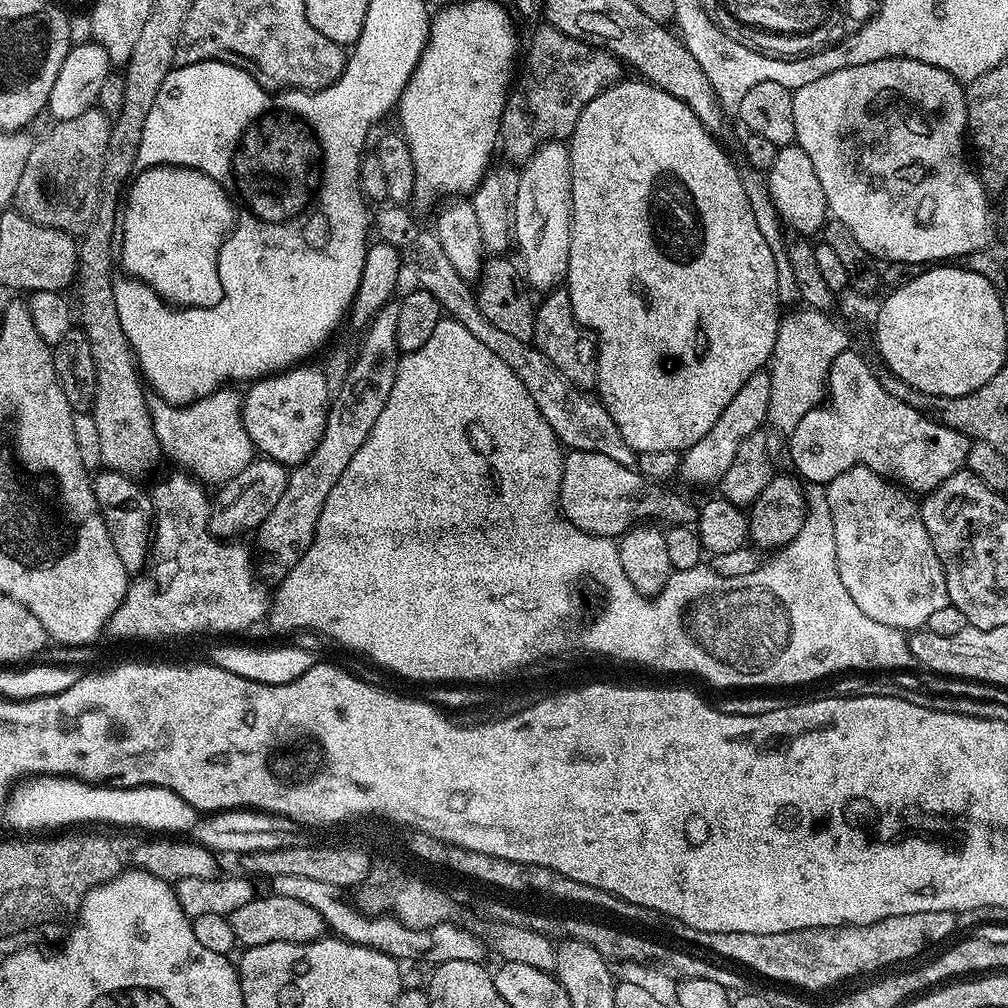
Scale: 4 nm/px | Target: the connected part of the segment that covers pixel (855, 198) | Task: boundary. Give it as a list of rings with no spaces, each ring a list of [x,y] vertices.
[[[891,56],[878,62],[870,62],[868,65],[847,66],[846,69],[835,70],[834,73],[825,74],[822,78],[793,91],[795,143],[799,144],[802,150],[806,150],[806,154],[810,154],[810,162],[814,162],[814,174],[818,174],[818,182],[822,182],[822,194],[826,194],[829,213],[846,226],[850,226],[862,250],[866,250],[874,258],[885,256],[886,259],[897,260],[900,264],[927,265],[929,262],[952,262],[971,252],[982,250],[993,239],[994,208],[993,205],[992,208],[988,205],[989,189],[981,173],[972,172],[967,158],[964,157],[968,130],[964,89],[965,85],[961,81],[946,74],[946,70],[938,66],[911,60],[908,56]]]

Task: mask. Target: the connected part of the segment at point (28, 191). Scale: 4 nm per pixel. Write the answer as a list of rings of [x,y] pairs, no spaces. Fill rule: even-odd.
[[[94,106],[78,118],[57,120],[53,128],[41,140],[37,139],[30,150],[30,158],[26,158],[26,166],[22,169],[22,178],[18,178],[18,190],[14,201],[15,211],[21,212],[28,220],[47,228],[57,228],[69,234],[83,234],[94,222],[94,214],[100,201],[100,183],[104,177],[104,159],[108,153],[108,143],[112,133],[112,120],[103,109]]]

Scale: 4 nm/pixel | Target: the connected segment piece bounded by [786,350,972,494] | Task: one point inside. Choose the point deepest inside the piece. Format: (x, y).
(863, 424)

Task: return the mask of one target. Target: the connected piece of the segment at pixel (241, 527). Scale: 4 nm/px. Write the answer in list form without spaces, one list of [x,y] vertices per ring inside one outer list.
[[[253,458],[242,474],[227,481],[220,488],[220,494],[215,495],[208,528],[221,538],[236,538],[239,532],[251,533],[259,529],[260,523],[267,518],[270,510],[274,510],[274,506],[278,506],[278,498],[282,498],[282,493],[286,491],[288,474],[289,469],[285,465],[267,458]]]

